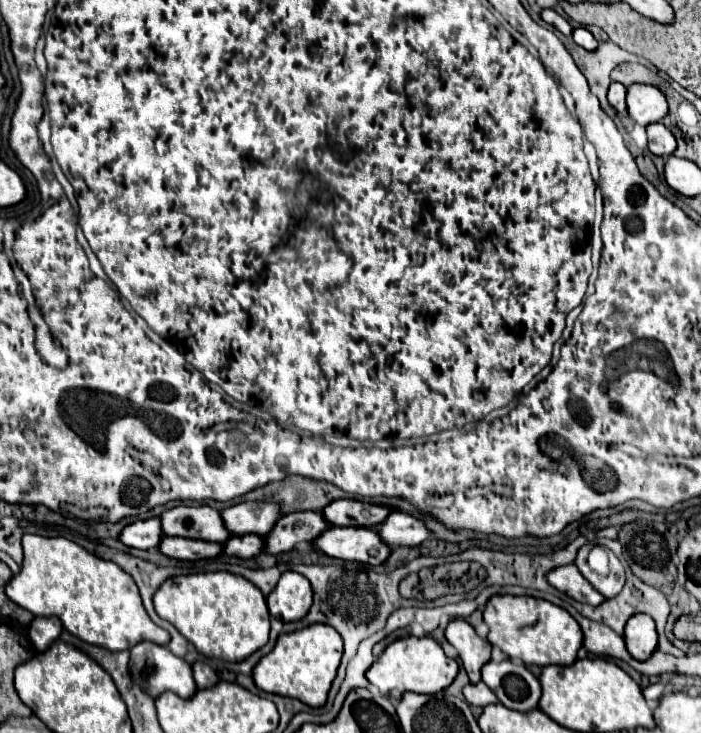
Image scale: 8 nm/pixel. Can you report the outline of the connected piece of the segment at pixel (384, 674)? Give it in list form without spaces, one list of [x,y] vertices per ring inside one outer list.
[[[403,637],[393,641],[391,645],[387,645],[387,649],[383,651],[383,655],[371,665],[371,669],[367,671],[367,679],[369,683],[373,683],[385,697],[389,699],[401,699],[405,691],[413,691],[413,693],[439,693],[443,689],[447,689],[453,679],[459,673],[459,665],[455,659],[449,659],[445,655],[445,651],[441,649],[441,645],[433,639],[433,637]]]

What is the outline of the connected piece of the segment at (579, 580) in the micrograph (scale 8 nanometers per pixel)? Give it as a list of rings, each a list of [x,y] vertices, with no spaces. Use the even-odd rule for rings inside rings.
[[[565,565],[565,567],[557,567],[547,575],[547,581],[559,589],[561,593],[573,597],[579,603],[589,603],[589,605],[601,605],[605,601],[605,597],[593,589],[593,585],[579,573],[579,569],[575,565]]]

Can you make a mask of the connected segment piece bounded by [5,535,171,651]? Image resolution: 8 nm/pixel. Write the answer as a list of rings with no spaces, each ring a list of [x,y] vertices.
[[[25,535],[23,537],[23,551],[25,559],[21,565],[21,571],[7,583],[5,593],[7,597],[21,605],[23,609],[31,611],[37,617],[59,617],[63,627],[79,637],[85,643],[93,643],[99,647],[105,647],[109,651],[125,651],[139,641],[153,641],[159,645],[169,643],[169,633],[161,627],[157,627],[139,597],[137,585],[133,583],[131,575],[121,571],[113,561],[105,561],[95,557],[93,553],[85,551],[81,545],[65,539],[65,537],[41,537],[41,535]]]

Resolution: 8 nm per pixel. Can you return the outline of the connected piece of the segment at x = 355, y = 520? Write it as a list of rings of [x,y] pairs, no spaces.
[[[337,499],[321,515],[335,527],[377,527],[389,515],[389,509],[355,499]]]

